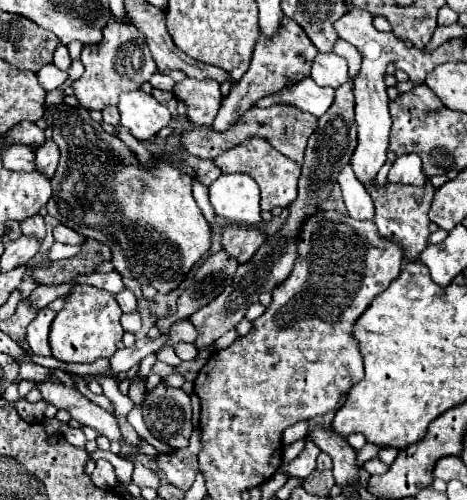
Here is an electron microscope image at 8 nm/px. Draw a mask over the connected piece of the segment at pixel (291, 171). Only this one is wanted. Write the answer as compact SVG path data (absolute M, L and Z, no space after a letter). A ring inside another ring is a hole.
M250 139L244 141L242 145L218 155L214 163L222 169L222 173L246 173L250 175L262 193L262 211L272 211L274 207L288 207L290 201L296 199L296 187L298 187L298 177L300 177L300 165L278 153L268 141L262 139Z

